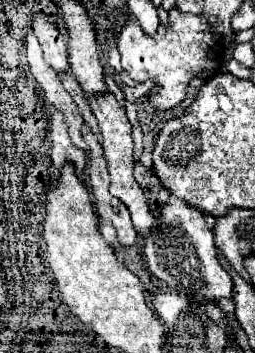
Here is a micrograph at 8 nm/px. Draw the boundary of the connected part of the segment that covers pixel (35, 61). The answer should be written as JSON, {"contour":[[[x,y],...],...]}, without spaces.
{"contour":[[[28,32],[26,39],[26,57],[28,64],[30,64],[30,72],[32,76],[38,80],[38,84],[42,86],[48,102],[60,110],[68,122],[68,128],[70,128],[70,138],[72,142],[78,146],[78,148],[84,148],[86,150],[86,142],[80,134],[80,128],[84,124],[80,112],[78,112],[78,106],[74,104],[74,100],[70,98],[70,94],[64,90],[58,74],[44,62],[42,58],[42,48],[36,40],[36,36],[32,32]]]}

